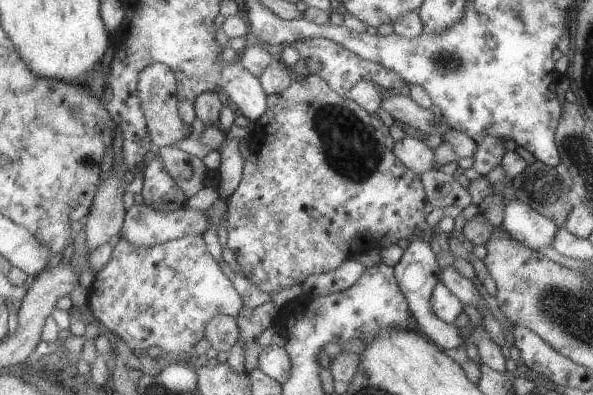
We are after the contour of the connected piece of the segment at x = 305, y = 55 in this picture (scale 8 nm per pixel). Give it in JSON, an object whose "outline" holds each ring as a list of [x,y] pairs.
{"outline":[[[306,39],[302,42],[295,42],[292,47],[294,47],[300,55],[297,64],[292,67],[294,73],[297,74],[299,78],[309,77],[310,73],[306,63],[316,58],[320,61],[320,69],[318,69],[316,73],[326,80],[327,83],[335,89],[336,93],[339,93],[339,95],[342,96],[346,96],[348,91],[350,91],[356,83],[360,83],[360,81],[376,83],[376,85],[380,85],[386,90],[401,90],[407,85],[406,81],[404,81],[396,71],[386,69],[386,67],[383,67],[383,65],[376,62],[363,59],[360,55],[352,53],[350,49],[345,49],[340,43],[336,43],[336,41],[331,41],[330,39]]]}

